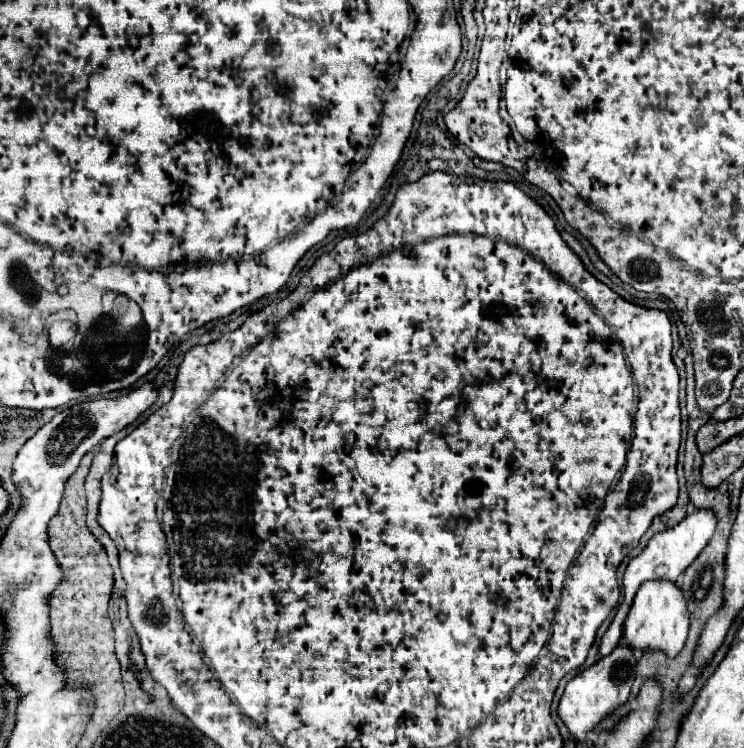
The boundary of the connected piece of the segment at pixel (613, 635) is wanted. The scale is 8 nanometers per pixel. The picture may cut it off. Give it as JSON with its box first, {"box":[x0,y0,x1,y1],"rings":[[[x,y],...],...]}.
{"box":[598,510,716,658],"rings":[[[694,510],[690,516],[686,516],[678,526],[668,528],[664,532],[658,532],[648,546],[644,548],[644,552],[640,552],[634,560],[630,560],[626,572],[624,572],[624,600],[616,610],[616,616],[612,620],[612,624],[608,626],[606,634],[600,640],[600,648],[598,648],[598,658],[608,656],[620,642],[622,636],[622,624],[628,616],[628,608],[632,604],[634,594],[638,592],[638,588],[648,582],[648,580],[668,580],[668,582],[676,582],[680,578],[680,574],[692,564],[692,560],[696,560],[696,556],[704,550],[704,546],[708,544],[708,540],[712,538],[712,532],[716,528],[716,516],[712,516],[712,512],[708,510]]]}

